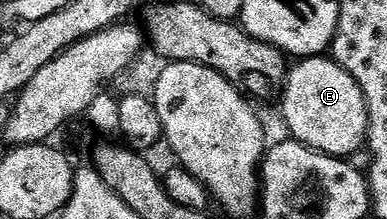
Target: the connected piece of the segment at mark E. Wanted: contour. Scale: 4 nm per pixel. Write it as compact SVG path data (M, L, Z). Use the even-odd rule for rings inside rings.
M311 57L295 62L289 68L286 86L280 96L282 115L286 118L286 127L291 136L305 147L320 152L321 155L350 157L353 151L363 150L368 129L368 109L360 85L346 70L330 57Z

